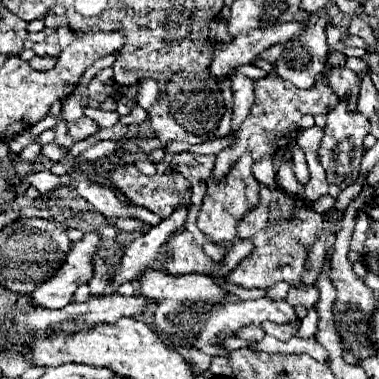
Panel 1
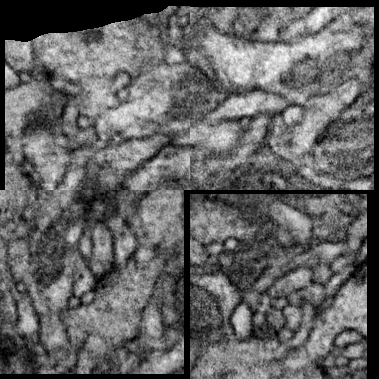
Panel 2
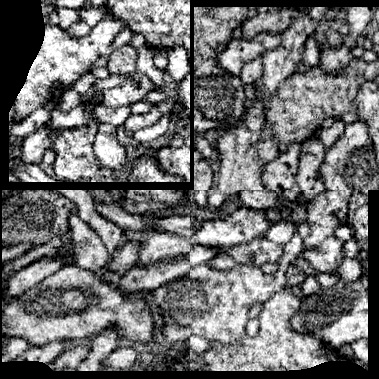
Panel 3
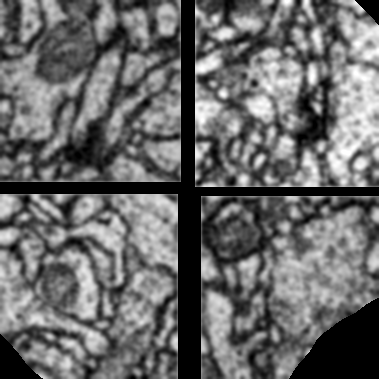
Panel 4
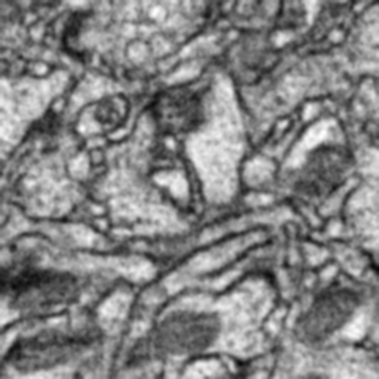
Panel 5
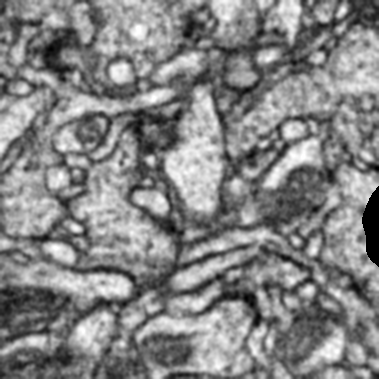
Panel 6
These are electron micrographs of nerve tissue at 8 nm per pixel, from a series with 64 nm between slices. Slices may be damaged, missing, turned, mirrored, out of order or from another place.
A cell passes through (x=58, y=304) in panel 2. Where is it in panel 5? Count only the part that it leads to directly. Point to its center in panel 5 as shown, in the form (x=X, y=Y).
(x=321, y=154)

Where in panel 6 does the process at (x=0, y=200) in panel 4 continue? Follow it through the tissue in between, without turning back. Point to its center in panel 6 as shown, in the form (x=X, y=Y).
(x=286, y=275)

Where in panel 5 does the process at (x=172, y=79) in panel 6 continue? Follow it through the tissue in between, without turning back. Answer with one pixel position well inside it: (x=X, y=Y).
(x=214, y=43)

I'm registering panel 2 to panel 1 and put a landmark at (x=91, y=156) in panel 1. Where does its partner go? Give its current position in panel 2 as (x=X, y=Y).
(x=290, y=250)

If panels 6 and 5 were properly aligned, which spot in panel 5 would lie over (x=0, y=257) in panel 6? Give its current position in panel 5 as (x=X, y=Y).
(x=19, y=239)

